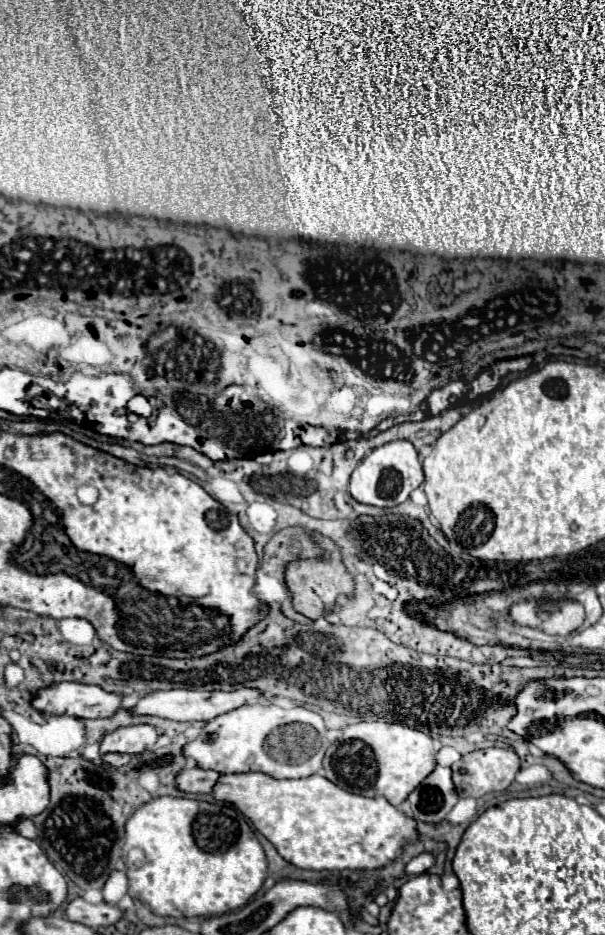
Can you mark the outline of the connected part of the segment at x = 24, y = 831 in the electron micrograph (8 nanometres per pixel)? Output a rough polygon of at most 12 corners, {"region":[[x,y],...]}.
{"region":[[20,818],[16,830],[26,838],[36,838],[30,818]]}

